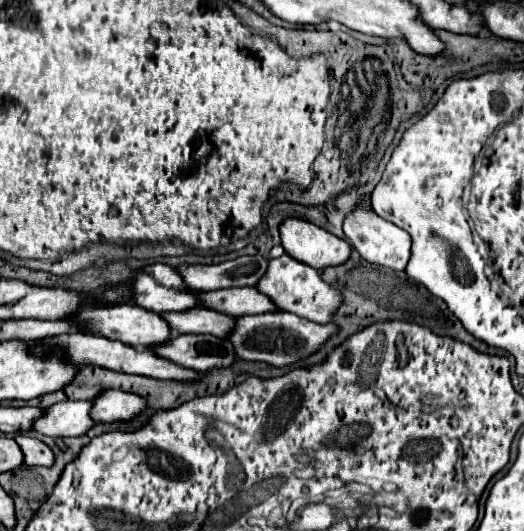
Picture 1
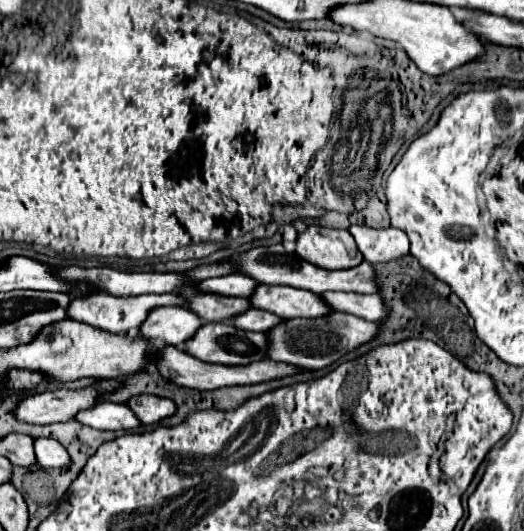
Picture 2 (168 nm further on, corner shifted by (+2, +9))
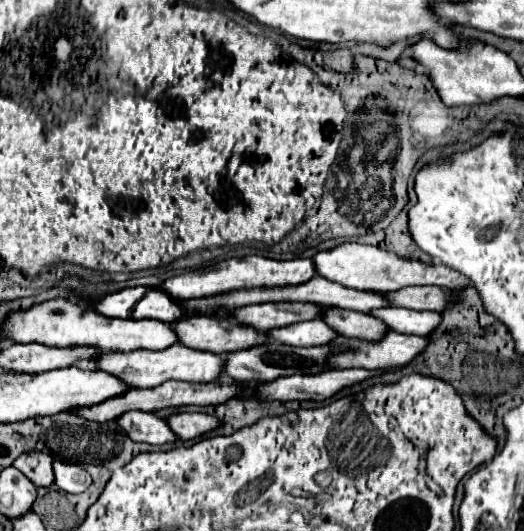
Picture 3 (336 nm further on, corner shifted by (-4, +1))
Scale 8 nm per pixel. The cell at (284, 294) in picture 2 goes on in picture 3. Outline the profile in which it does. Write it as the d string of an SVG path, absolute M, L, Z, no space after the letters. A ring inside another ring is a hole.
M328 307L322 311L320 319L332 327L338 335L348 335L348 337L358 337L358 339L376 339L380 331L386 331L376 317L370 317L360 311L350 311L350 309L340 309L340 307Z

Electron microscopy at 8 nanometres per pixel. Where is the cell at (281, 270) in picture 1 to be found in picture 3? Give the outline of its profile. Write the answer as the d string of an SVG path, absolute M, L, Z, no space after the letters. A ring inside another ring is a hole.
M380 307L368 315L380 319L388 329L408 335L428 335L440 323L440 315L434 311L414 311L404 307Z

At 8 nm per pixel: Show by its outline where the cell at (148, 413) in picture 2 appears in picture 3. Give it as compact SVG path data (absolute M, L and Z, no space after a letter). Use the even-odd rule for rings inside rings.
M176 413L170 415L166 423L180 439L194 439L210 429L216 429L216 419L208 419L208 415L200 413Z

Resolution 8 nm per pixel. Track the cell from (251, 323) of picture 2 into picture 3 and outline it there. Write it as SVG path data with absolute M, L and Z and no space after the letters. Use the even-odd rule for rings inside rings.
M312 319L312 321L300 321L294 325L270 329L268 337L288 343L292 347L312 347L312 345L328 343L328 339L334 339L336 333L332 333L332 329L322 319Z

